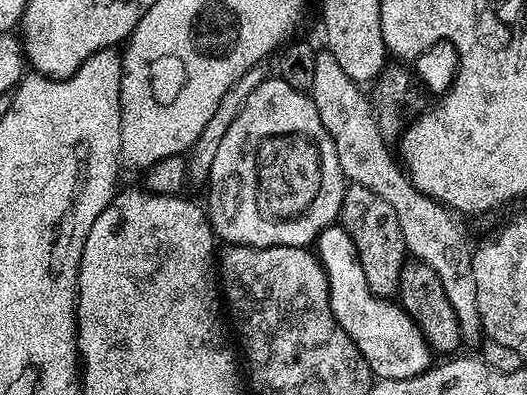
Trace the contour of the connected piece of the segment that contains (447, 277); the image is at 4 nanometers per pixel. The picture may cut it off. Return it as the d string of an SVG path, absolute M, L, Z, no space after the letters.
M316 51L313 81L308 95L314 101L316 111L320 113L324 130L328 130L336 146L336 158L340 162L343 176L350 184L359 184L372 190L372 194L380 194L380 198L384 198L384 202L388 202L388 206L396 210L407 253L436 270L440 283L444 285L448 303L452 310L456 310L463 345L467 349L477 349L484 339L484 333L480 322L480 306L476 302L476 274L472 274L472 244L466 241L466 236L458 225L459 217L451 209L415 190L409 176L400 167L395 153L394 156L390 153L390 148L378 129L378 120L374 117L376 108L371 97L369 100L362 92L365 91L352 78L348 78L348 74L344 74L344 69L338 65L336 58L332 58L330 52Z

